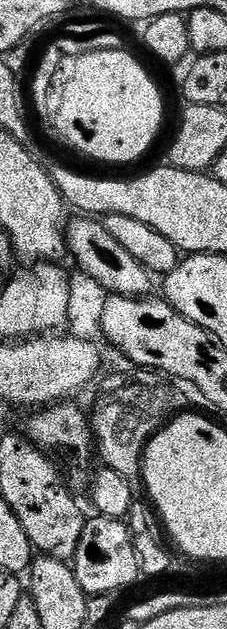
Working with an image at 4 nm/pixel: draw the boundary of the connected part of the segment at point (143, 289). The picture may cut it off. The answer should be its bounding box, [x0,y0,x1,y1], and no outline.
[66,216,153,299]

